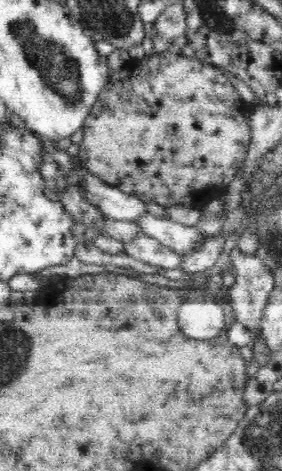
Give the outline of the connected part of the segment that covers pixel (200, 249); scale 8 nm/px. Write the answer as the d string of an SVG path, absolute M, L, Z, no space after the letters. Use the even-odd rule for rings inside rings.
M222 233L215 236L203 236L202 243L186 256L182 256L179 269L184 273L198 273L214 267L218 263L218 256L222 253L224 238Z

